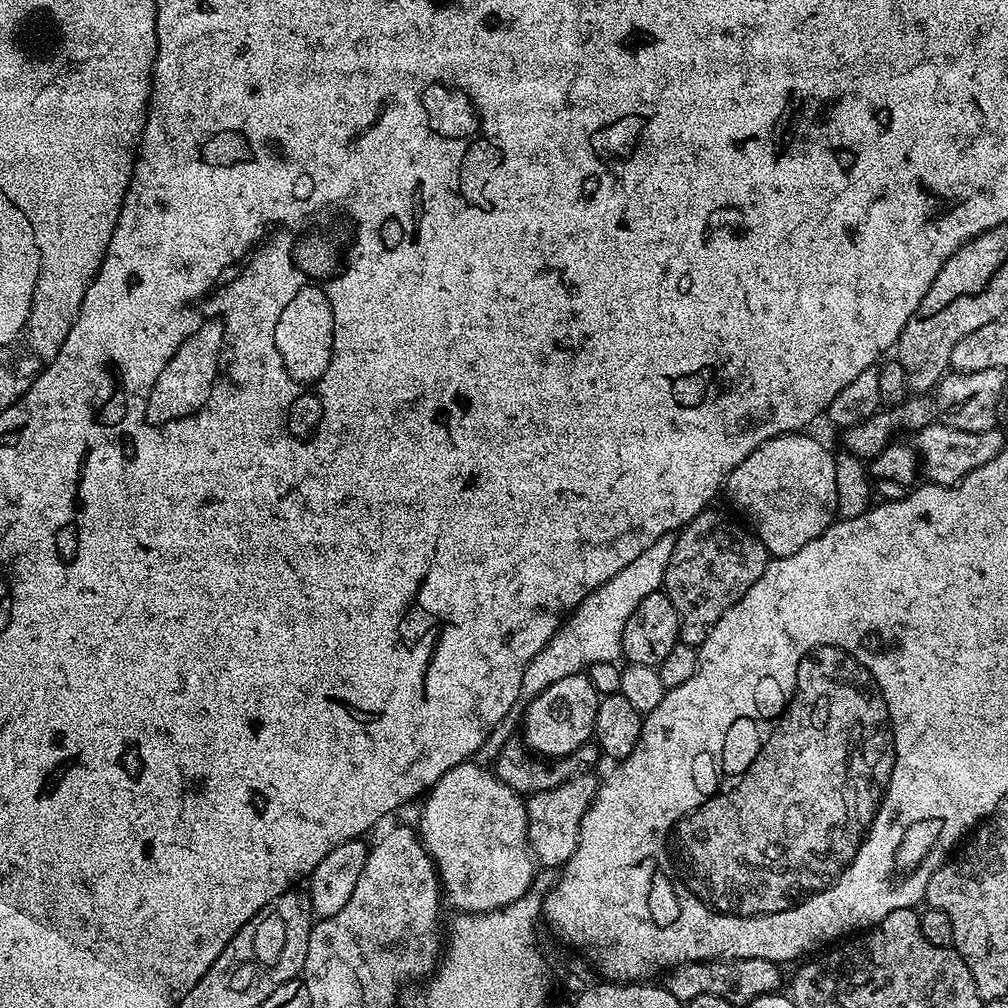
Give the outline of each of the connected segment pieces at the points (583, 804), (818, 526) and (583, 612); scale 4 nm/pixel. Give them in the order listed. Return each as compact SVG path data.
M588 770L577 771L566 782L550 790L531 793L527 797L528 806L528 843L535 859L545 868L563 868L565 862L574 854L580 823L586 810L592 805L598 787L597 777L592 777Z
M789 434L767 440L741 460L726 481L728 500L745 516L769 557L789 556L818 538L837 519L836 457L808 434Z
M672 534L658 538L658 542L654 542L654 546L650 546L645 552L638 554L638 558L634 558L634 562L630 562L630 566L612 573L609 580L606 580L602 586L598 586L598 590L590 593L571 612L554 634L554 638L550 638L548 645L526 666L526 674L522 676L521 697L531 698L542 694L542 690L546 690L546 686L554 686L554 682L559 682L561 678L581 675L588 665L594 662L616 662L621 659L622 630L626 630L626 621L630 618L630 614L634 614L634 606L638 606L638 602L642 602L642 598L663 589L666 566L670 566L670 554L674 554L675 541L676 536Z

